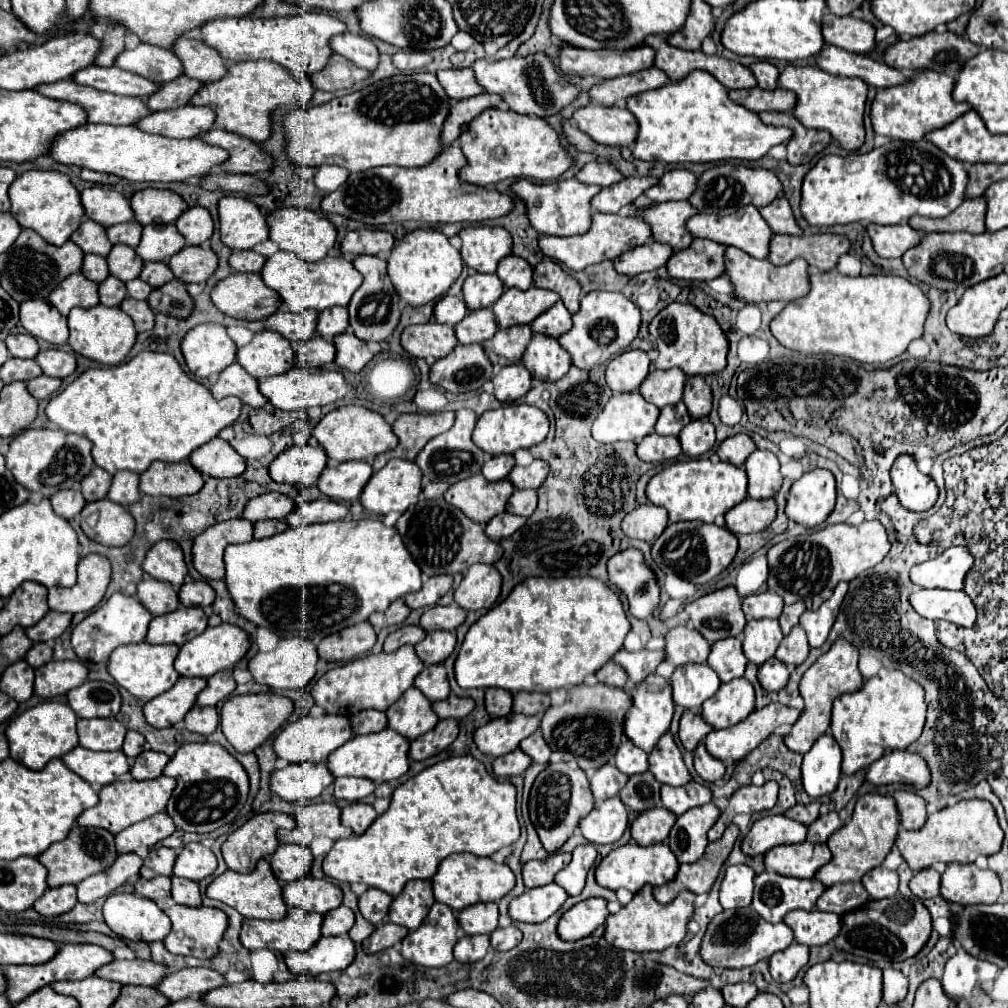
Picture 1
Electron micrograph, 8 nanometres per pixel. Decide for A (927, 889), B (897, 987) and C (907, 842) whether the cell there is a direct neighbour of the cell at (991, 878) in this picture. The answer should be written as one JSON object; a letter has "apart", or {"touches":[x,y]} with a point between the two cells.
{"A":{"touches":[939,882]},"B":"apart","C":{"touches":[957,862]}}

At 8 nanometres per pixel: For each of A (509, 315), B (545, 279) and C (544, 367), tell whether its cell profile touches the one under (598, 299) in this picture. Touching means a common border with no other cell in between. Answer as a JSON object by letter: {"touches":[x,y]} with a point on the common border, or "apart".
{"A":"apart","B":{"touches":[579,305]},"C":{"touches":[564,349]}}

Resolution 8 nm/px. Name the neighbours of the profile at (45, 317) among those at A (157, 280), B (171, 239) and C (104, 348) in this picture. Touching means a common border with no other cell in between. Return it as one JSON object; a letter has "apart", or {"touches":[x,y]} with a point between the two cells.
{"A":"apart","B":"apart","C":{"touches":[68,330]}}

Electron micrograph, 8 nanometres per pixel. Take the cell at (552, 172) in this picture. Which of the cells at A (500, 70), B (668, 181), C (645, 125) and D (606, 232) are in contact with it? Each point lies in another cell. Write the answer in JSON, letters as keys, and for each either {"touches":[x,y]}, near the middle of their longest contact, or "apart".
{"A":{"touches":[522,113]},"B":"apart","C":"apart","D":"apart"}

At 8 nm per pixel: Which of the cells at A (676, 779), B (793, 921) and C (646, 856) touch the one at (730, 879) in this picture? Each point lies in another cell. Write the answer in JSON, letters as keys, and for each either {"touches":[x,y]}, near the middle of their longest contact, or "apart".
{"A":"apart","B":"apart","C":"apart"}

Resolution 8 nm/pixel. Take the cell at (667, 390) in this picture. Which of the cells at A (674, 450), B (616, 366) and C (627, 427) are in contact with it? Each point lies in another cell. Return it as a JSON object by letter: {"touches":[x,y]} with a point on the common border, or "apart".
{"A":"apart","B":{"touches":[644,380]},"C":{"touches":[646,400]}}

